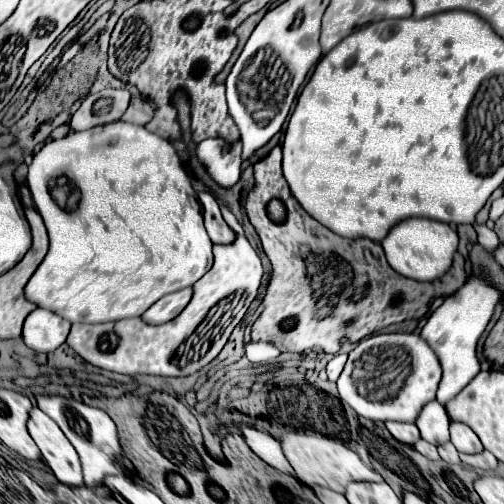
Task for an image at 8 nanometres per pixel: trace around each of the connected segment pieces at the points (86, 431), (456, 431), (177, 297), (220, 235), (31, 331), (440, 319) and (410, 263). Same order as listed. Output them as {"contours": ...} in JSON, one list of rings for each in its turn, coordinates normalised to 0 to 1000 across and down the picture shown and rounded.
{"contours":[[[[73,786],[73,806],[101,833],[113,837],[113,845],[125,853],[133,873],[149,885],[149,893],[161,909],[169,964],[196,968],[208,960],[208,944],[248,940],[248,929],[240,921],[232,921],[244,909],[244,901],[240,901],[240,881],[232,869],[228,841],[204,813],[153,798],[145,790],[125,790],[125,786]]],[[[895,837],[895,877],[911,897],[923,897],[923,901],[958,897],[958,881],[950,865],[919,837]]],[[[367,571],[367,575],[355,575],[355,579],[339,583],[339,587],[323,587],[323,595],[312,595],[284,623],[284,635],[292,643],[323,643],[323,639],[343,635],[347,627],[355,627],[367,615],[367,607],[379,595],[379,583],[383,583],[383,575],[379,571]]],[[[391,381],[391,389],[395,389],[395,401],[403,409],[407,452],[419,464],[423,480],[431,484],[431,480],[454,480],[454,476],[462,476],[466,472],[466,460],[446,444],[431,397],[419,385],[411,385],[411,381]]],[[[73,611],[54,627],[54,643],[46,647],[46,675],[69,698],[105,698],[121,683],[129,683],[141,655],[141,639],[113,627],[101,615]]],[[[935,548],[899,587],[883,591],[883,599],[851,627],[847,643],[835,651],[835,671],[863,694],[875,730],[879,730],[879,750],[871,758],[867,774],[867,794],[875,802],[887,802],[899,794],[923,766],[950,742],[950,714],[946,714],[946,679],[970,643],[978,615],[986,599],[994,595],[994,579],[974,571],[970,560]]],[[[808,433],[772,456],[772,464],[756,476],[756,488],[764,496],[768,520],[784,540],[839,560],[867,556],[887,540],[899,520],[899,504],[907,500],[907,480],[907,460],[883,440],[851,433]]]]}

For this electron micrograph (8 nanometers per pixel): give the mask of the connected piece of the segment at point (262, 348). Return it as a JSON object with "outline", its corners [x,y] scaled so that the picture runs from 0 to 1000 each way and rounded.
{"outline":[[[494,679],[486,687],[486,698],[490,698],[490,710],[498,718],[510,718],[510,722],[534,718],[534,714],[542,714],[542,710],[550,710],[558,702],[546,687],[538,687],[530,679]]]}

